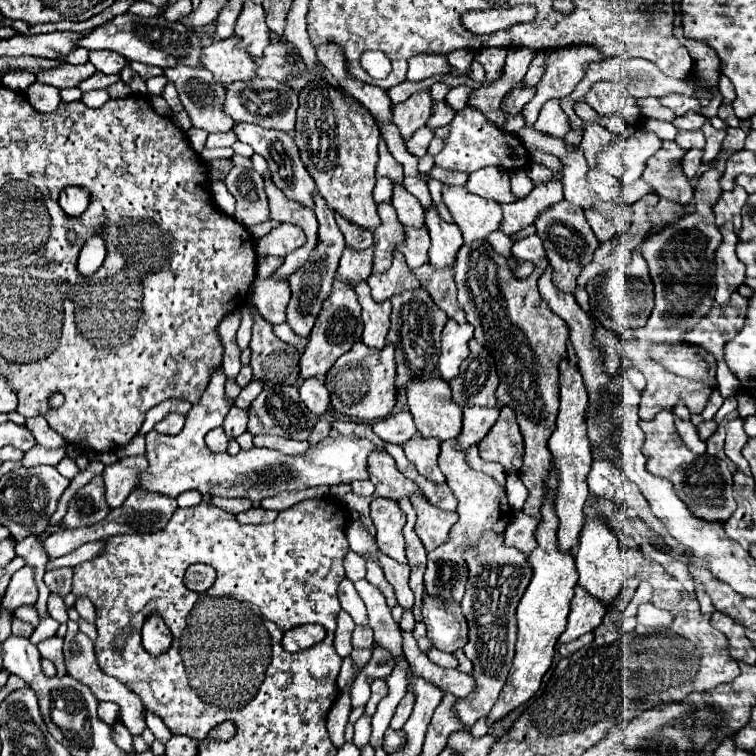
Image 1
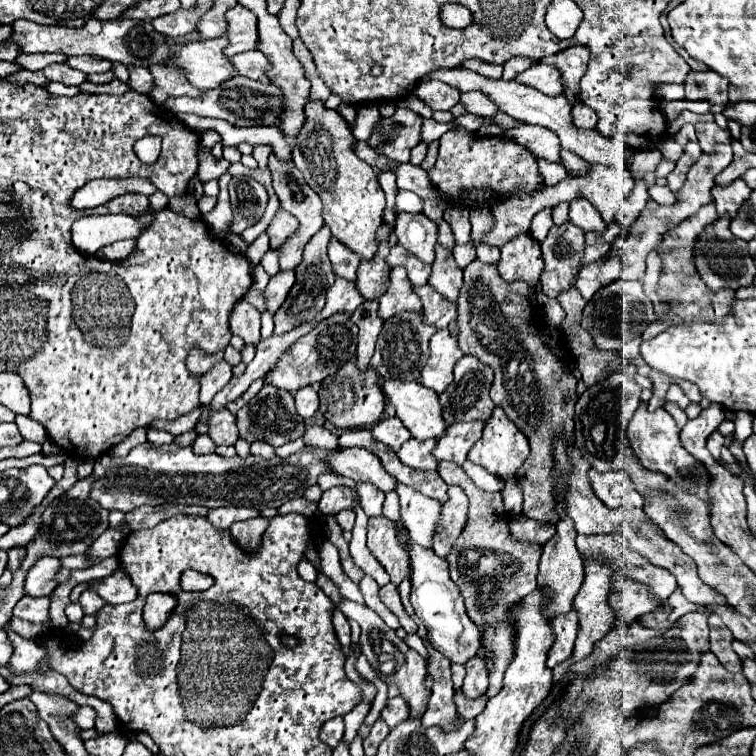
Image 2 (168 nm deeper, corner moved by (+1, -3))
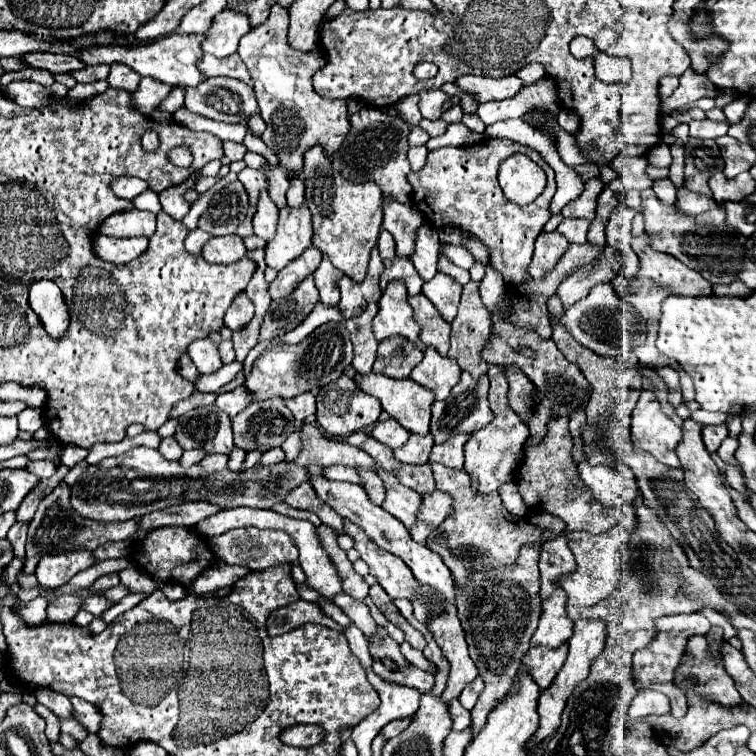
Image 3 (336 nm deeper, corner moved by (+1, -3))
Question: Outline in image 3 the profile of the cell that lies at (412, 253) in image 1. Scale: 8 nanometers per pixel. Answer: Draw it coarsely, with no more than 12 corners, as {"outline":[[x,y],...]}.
{"outline":[[409,259],[385,263],[379,279],[387,283],[405,281],[409,295],[421,293],[423,279]]}

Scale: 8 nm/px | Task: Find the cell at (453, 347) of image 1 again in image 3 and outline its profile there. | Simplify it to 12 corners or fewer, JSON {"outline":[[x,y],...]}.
{"outline":[[431,347],[411,379],[431,389],[437,401],[459,383],[455,359]]}

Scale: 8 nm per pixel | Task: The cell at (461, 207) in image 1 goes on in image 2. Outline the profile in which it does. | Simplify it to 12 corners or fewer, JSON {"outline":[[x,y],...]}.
{"outline":[[475,243],[455,245],[455,261],[465,267],[475,259]]}

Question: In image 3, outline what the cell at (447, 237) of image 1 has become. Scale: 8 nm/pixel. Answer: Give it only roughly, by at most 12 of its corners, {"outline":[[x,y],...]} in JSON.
{"outline":[[437,273],[423,295],[451,323],[457,315],[461,285]]}

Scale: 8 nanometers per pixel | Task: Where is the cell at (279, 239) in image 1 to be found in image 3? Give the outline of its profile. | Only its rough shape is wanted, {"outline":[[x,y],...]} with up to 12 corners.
{"outline":[[267,191],[259,193],[253,233],[269,241],[275,235],[277,207]]}

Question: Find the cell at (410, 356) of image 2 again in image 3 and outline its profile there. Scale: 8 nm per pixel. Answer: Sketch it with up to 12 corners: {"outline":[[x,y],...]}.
{"outline":[[407,339],[379,343],[373,371],[407,379],[423,353]]}

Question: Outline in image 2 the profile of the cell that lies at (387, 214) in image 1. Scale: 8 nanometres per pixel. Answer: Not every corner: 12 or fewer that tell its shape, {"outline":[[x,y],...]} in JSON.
{"outline":[[391,225],[377,231],[373,259],[361,261],[355,283],[365,299],[379,299],[387,291],[385,261],[391,249]]}

